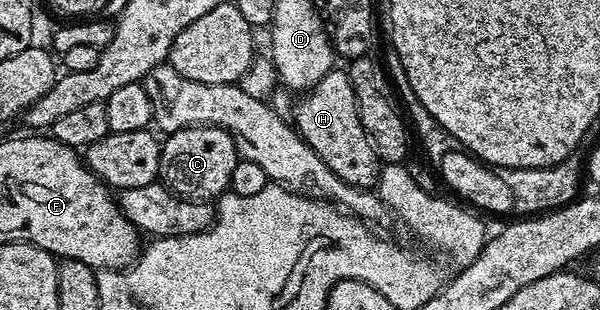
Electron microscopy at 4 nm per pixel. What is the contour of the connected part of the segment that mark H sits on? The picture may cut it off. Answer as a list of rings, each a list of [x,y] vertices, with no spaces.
[[[334,68],[323,77],[317,85],[302,95],[299,107],[295,110],[294,129],[325,160],[325,164],[345,184],[361,186],[364,188],[374,187],[379,178],[381,163],[375,145],[365,132],[365,128],[359,119],[359,109],[355,103],[355,93],[351,87],[351,81],[346,69]]]

